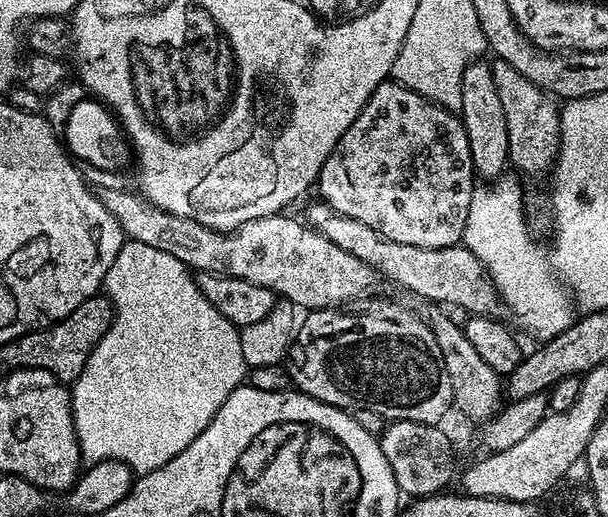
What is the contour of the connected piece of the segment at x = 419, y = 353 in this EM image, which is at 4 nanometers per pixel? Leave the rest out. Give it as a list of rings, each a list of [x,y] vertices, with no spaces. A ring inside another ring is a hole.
[[[362,298],[352,301],[348,306],[338,306],[335,308],[319,308],[308,313],[305,321],[303,319],[296,325],[295,335],[292,345],[287,355],[287,371],[292,387],[301,392],[304,396],[315,398],[324,404],[330,404],[336,408],[352,410],[354,408],[370,407],[375,414],[379,414],[386,422],[394,420],[410,420],[411,422],[423,422],[424,424],[440,425],[441,419],[445,416],[445,411],[450,411],[453,395],[451,394],[451,382],[447,378],[447,370],[441,361],[439,346],[435,342],[435,334],[429,328],[428,320],[417,316],[409,308],[404,308],[401,304],[396,304],[393,300],[369,300],[373,298]]]

